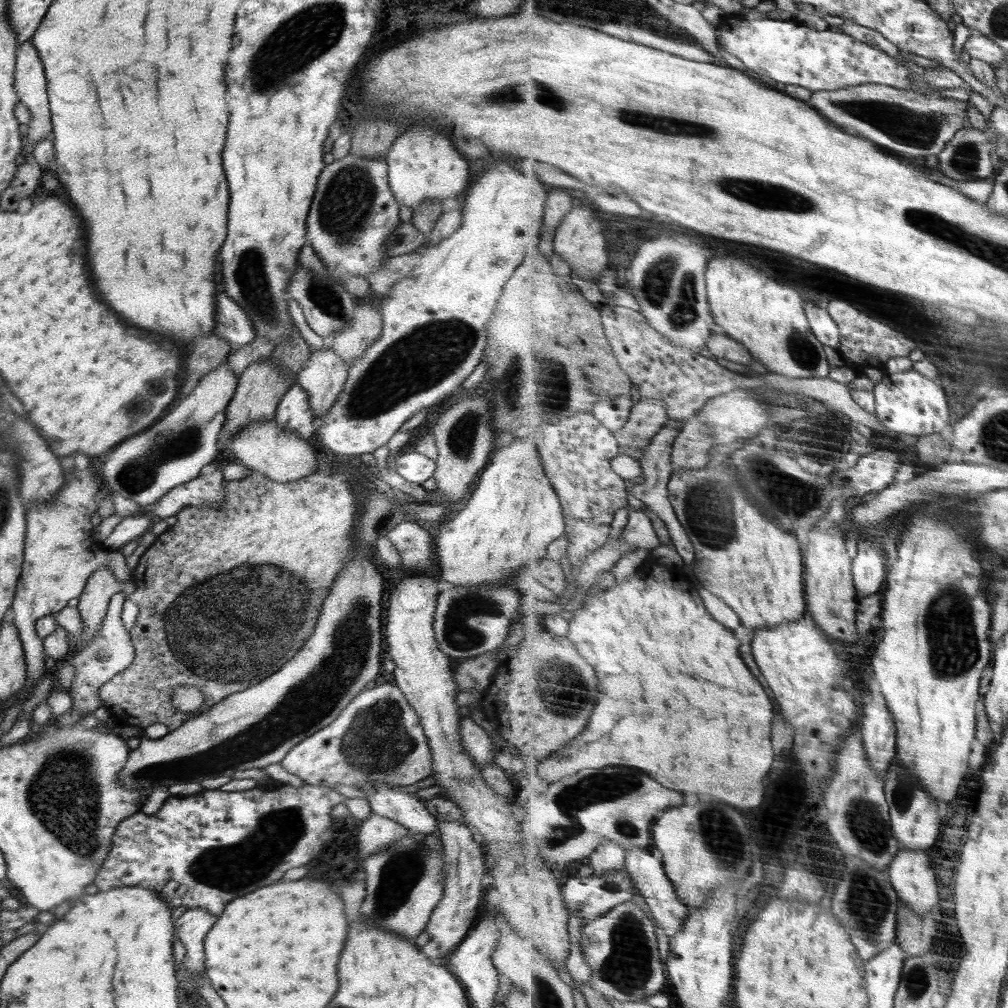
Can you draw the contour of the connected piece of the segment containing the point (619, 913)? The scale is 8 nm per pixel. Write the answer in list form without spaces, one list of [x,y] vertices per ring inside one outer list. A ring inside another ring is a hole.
[[[636,902],[620,904],[609,913],[587,921],[582,932],[583,956],[593,971],[590,983],[596,990],[600,990],[599,994],[602,994],[608,1001],[610,998],[611,1000],[645,1001],[648,996],[658,994],[666,986],[669,973],[666,973],[666,966],[660,954],[660,940],[656,934],[656,924],[644,912],[644,908],[640,908],[640,904]]]

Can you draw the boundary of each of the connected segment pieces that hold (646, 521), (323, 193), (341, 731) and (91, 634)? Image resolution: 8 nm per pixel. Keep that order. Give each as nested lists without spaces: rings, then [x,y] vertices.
[[[647,507],[641,509],[642,511],[632,511],[624,536],[616,538],[632,544],[628,553],[642,548],[652,551],[663,544],[656,532],[655,521],[652,520],[650,512],[647,512]]]
[[[348,153],[344,158],[328,164],[318,176],[318,188],[306,220],[306,241],[325,264],[327,273],[344,284],[346,276],[367,276],[383,266],[387,257],[385,240],[401,222],[399,204],[390,191],[388,167],[384,157],[364,157]]]
[[[384,683],[382,685],[376,685],[374,688],[366,688],[359,692],[353,699],[352,702],[344,707],[344,710],[328,725],[321,728],[318,732],[312,734],[308,738],[302,739],[296,746],[293,746],[287,753],[286,756],[279,762],[289,773],[301,778],[305,784],[312,785],[324,785],[327,787],[338,786],[338,784],[344,784],[344,786],[355,786],[361,788],[363,784],[367,782],[383,782],[384,784],[394,784],[395,786],[410,786],[410,784],[418,784],[420,780],[433,776],[432,766],[432,753],[430,745],[428,744],[424,729],[420,724],[419,716],[416,711],[410,706],[410,703],[406,700],[406,697],[402,694],[402,691],[391,683]]]
[[[105,564],[90,575],[83,588],[83,594],[78,598],[77,605],[85,624],[84,645],[90,644],[97,635],[108,612],[108,605],[112,596],[127,589],[127,584],[118,582],[115,574]]]

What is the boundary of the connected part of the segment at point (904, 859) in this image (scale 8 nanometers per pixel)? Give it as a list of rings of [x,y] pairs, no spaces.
[[[902,847],[888,870],[900,898],[912,911],[928,914],[936,910],[936,904],[940,902],[938,876],[926,852]]]

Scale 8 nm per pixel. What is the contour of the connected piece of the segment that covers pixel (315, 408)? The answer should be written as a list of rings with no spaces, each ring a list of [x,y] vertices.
[[[330,344],[326,348],[319,348],[316,352],[309,354],[304,368],[301,368],[297,374],[296,383],[308,394],[313,417],[320,417],[324,411],[332,408],[348,378],[348,371],[349,366],[331,349]]]

